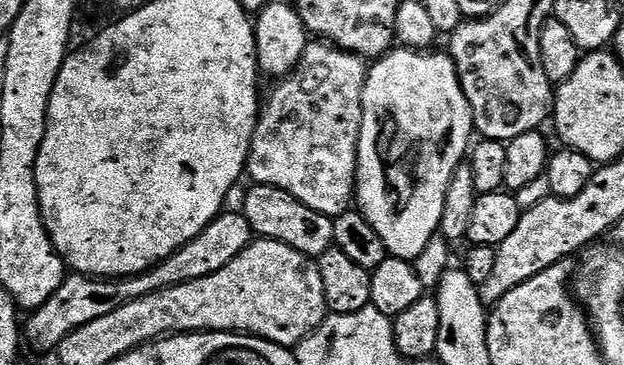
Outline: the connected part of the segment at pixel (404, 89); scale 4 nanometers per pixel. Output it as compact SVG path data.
M394 48L382 55L369 67L364 84L362 97L362 127L358 137L358 176L356 179L356 206L357 209L376 228L380 240L384 240L387 255L391 258L415 260L428 246L434 234L439 233L440 216L444 212L444 196L448 192L448 184L452 180L454 170L467 157L475 137L474 117L470 111L468 100L462 91L462 82L458 79L458 69L450 59L449 53L434 54L425 50L411 50L409 48Z

